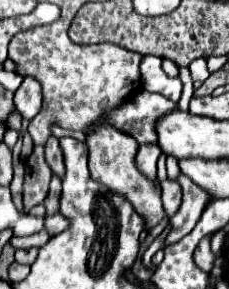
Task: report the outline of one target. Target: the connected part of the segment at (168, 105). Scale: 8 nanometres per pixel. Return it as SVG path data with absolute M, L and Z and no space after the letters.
M143 89L123 103L123 107L115 109L109 117L109 123L135 137L137 143L155 143L155 123L167 111L175 111L175 107L177 103L161 93Z

